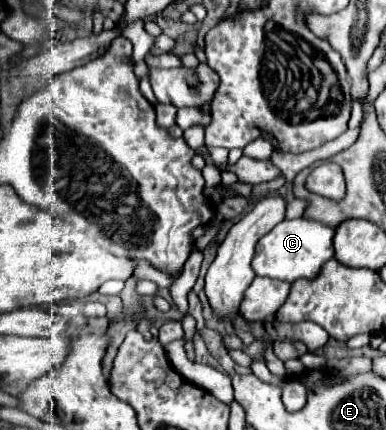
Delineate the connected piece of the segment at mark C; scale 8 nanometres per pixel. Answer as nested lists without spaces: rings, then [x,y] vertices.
[[[303,216],[295,220],[279,222],[257,244],[255,258],[253,258],[255,276],[267,276],[267,278],[277,278],[285,282],[295,282],[299,278],[307,278],[307,280],[315,278],[321,266],[333,258],[333,234],[335,234],[333,228]]]

